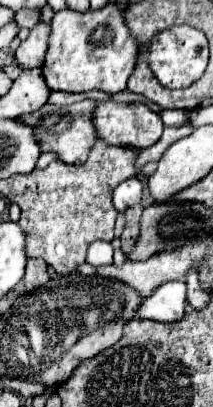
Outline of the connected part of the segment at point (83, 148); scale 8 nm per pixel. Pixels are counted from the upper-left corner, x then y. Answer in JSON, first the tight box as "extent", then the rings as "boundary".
{"extent":[19,99,97,165],"boundary":[[[91,99],[73,103],[73,105],[63,105],[63,107],[47,103],[39,111],[19,117],[19,121],[27,123],[35,129],[35,137],[41,143],[43,151],[55,151],[55,153],[59,153],[59,159],[63,163],[77,165],[77,163],[87,161],[89,149],[97,141],[97,133],[93,131],[93,109],[95,107],[97,107],[97,101],[91,101]]]}

